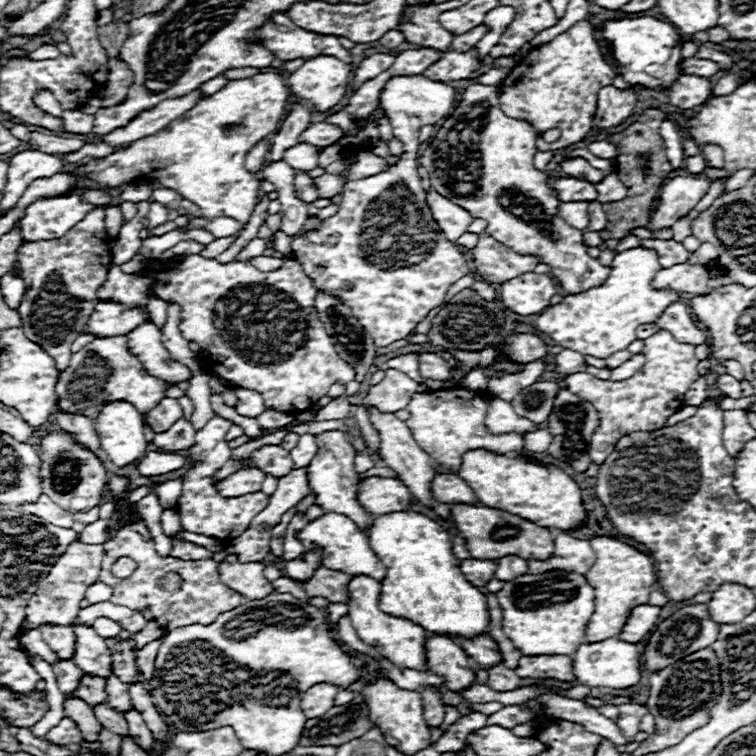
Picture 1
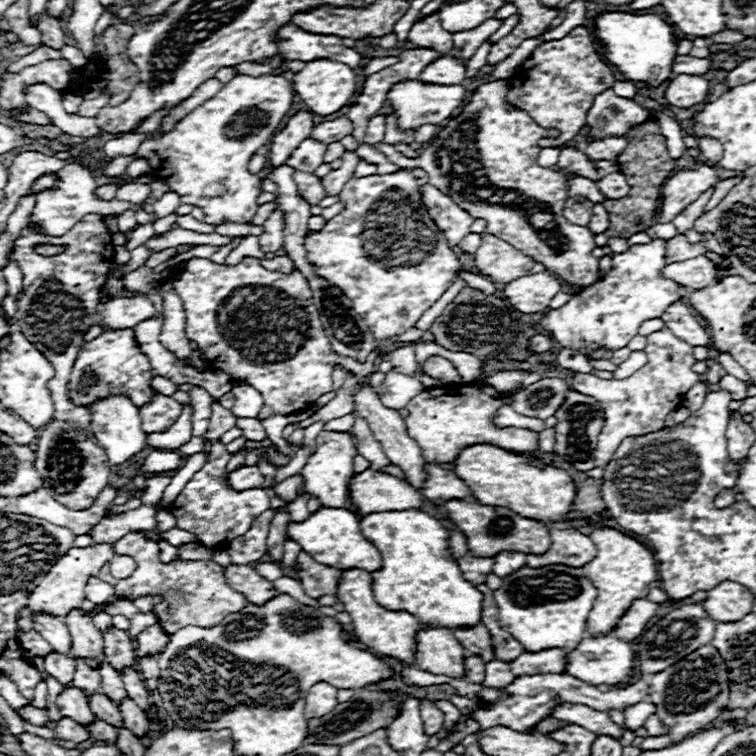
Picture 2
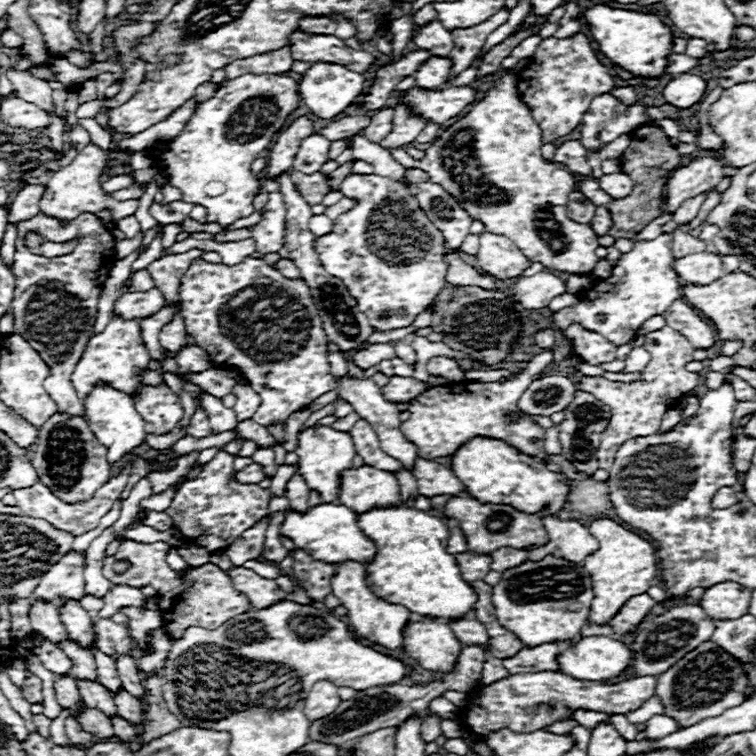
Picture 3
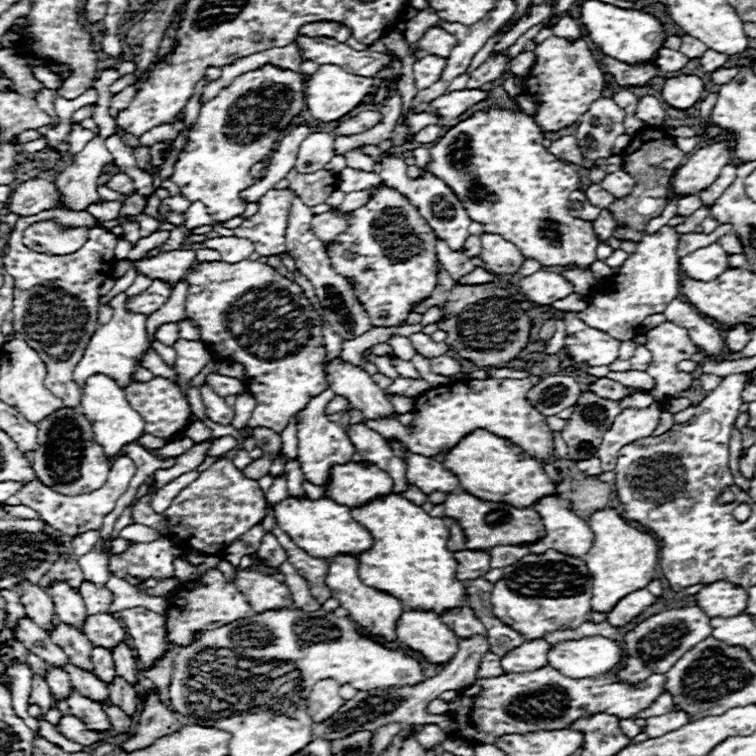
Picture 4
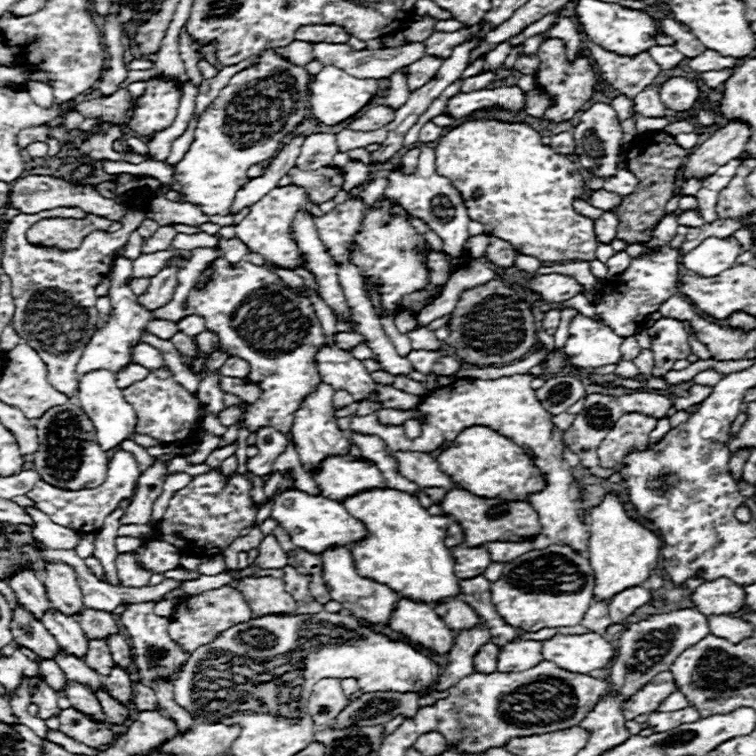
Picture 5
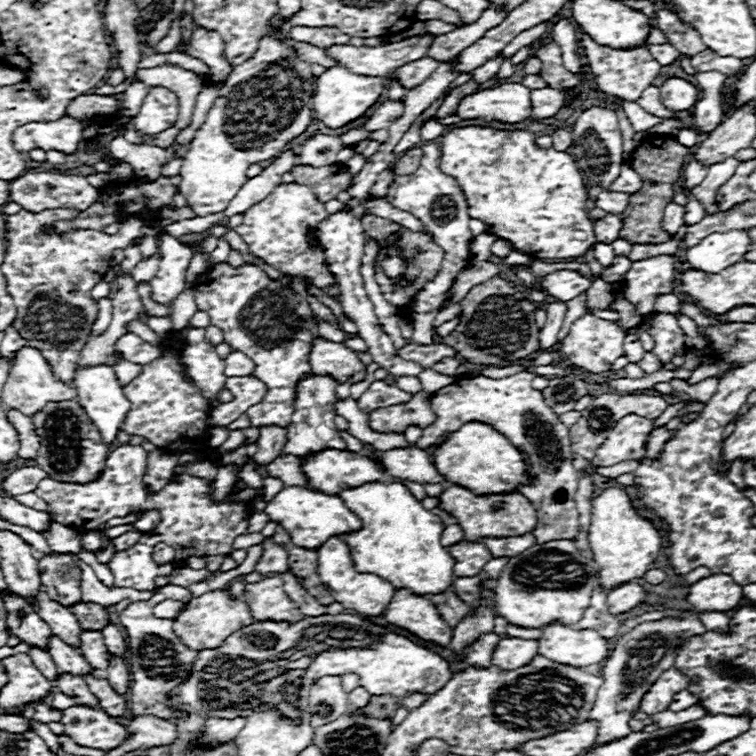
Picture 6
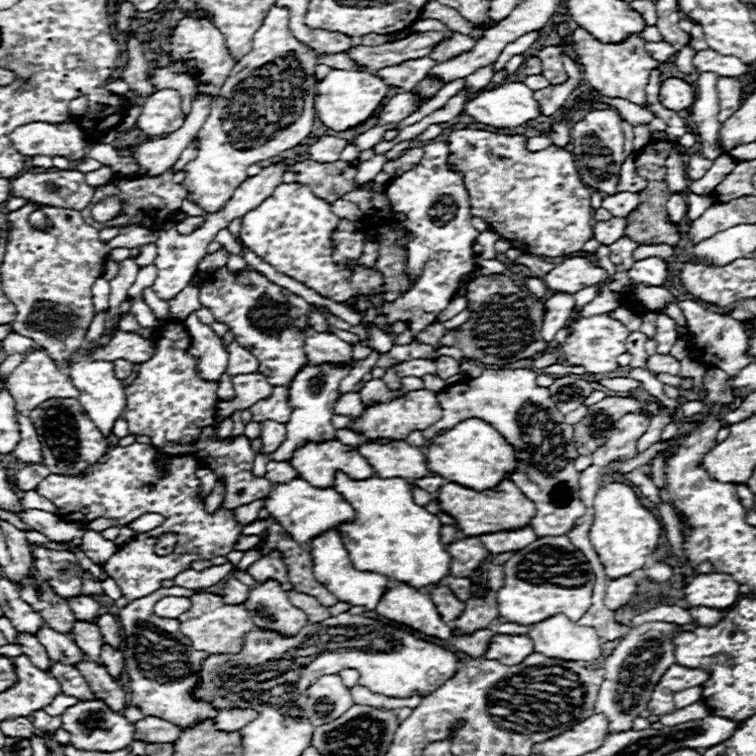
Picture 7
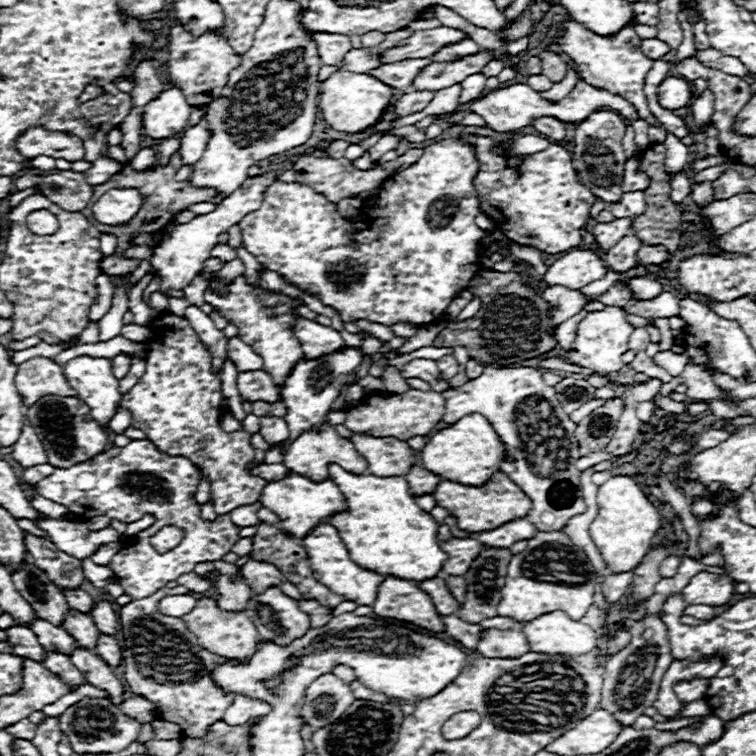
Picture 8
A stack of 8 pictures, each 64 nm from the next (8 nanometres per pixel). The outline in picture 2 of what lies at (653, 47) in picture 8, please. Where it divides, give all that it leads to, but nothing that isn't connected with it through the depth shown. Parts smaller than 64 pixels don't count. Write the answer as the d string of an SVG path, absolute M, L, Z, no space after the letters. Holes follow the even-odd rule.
M676 56L672 74L704 74L710 68L710 60L706 58L692 58L692 56Z

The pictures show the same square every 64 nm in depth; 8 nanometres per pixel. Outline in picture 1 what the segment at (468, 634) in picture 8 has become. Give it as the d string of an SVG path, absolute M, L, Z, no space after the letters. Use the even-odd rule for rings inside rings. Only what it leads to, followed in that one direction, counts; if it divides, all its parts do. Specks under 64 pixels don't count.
M504 664L500 666L492 666L488 668L488 686L492 690L500 690L500 692L506 692L506 690L516 690L520 686L522 678L514 674L514 670L506 668Z

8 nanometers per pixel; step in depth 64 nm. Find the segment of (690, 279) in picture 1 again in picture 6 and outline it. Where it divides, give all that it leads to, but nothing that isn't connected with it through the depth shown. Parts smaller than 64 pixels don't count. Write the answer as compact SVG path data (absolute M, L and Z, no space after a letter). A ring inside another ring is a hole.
M730 230L724 234L710 234L700 244L686 252L686 260L692 268L704 272L720 272L734 262L740 262L750 250L748 230Z

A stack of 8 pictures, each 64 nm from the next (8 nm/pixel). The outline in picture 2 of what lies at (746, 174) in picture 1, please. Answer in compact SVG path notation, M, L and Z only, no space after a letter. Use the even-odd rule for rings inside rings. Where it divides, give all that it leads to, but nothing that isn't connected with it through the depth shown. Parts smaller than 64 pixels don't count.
M740 174L738 176L734 176L734 178L726 178L726 180L720 180L718 182L718 186L714 186L714 192L712 192L712 198L708 200L708 204L704 206L704 212L708 212L708 210L712 210L712 208L716 208L718 204L720 204L720 200L732 190L732 186L736 184L740 180Z

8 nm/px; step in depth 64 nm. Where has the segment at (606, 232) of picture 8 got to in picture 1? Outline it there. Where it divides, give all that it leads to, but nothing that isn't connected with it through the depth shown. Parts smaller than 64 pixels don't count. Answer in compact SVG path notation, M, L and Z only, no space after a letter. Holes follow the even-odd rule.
M598 200L590 202L588 214L590 214L590 224L588 224L588 230L590 230L590 232L600 232L600 230L606 228L606 224L608 224L606 212L602 210L602 204L600 204Z

